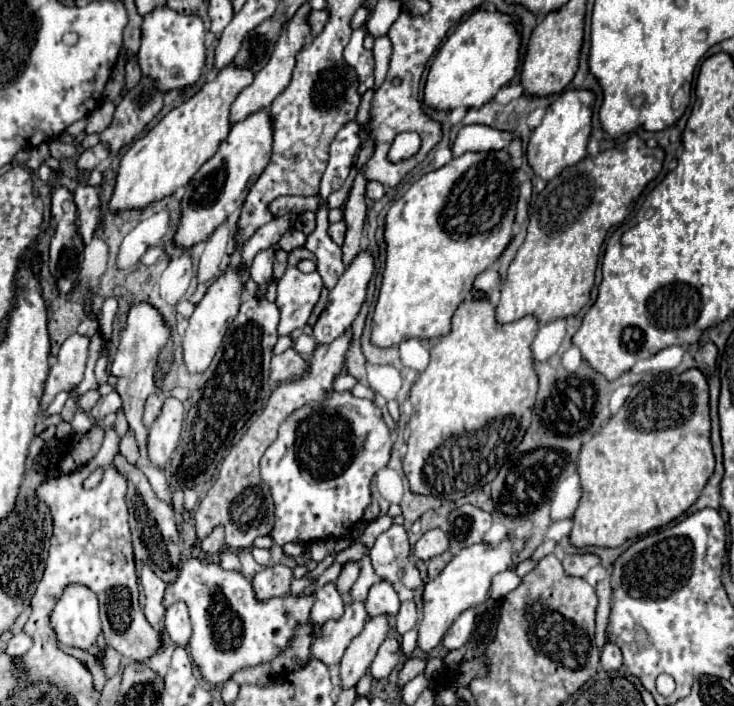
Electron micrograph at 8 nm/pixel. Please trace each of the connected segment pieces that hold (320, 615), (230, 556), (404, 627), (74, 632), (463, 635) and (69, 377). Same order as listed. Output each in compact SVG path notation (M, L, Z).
M325 584L315 594L315 602L311 608L311 620L313 620L313 636L319 636L321 626L331 620L339 618L343 614L343 600L335 588L335 584Z
M225 550L225 552L219 554L219 558L221 558L221 568L223 568L223 570L241 570L241 564L239 564L237 554Z
M407 600L407 602L401 602L401 610L397 614L397 632L399 634L405 634L409 632L413 626L417 624L417 608L415 608L415 602L413 600Z
M67 586L51 612L51 624L61 644L87 650L101 632L97 596L87 586Z
M469 608L465 610L455 622L453 626L447 630L447 634L443 636L443 648L445 650L457 650L457 648L463 648L467 638L471 636L473 632L473 626L475 626L475 612Z
M71 334L63 342L57 354L57 362L49 370L49 376L45 382L45 394L41 398L41 414L45 414L47 406L53 402L53 398L59 392L71 390L83 380L83 370L89 354L87 348L89 348L89 338L81 334Z

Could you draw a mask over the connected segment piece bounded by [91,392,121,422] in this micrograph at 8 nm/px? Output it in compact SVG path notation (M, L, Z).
M111 392L111 394L99 398L97 406L91 410L91 416L95 418L95 422L99 422L99 420L103 420L109 412L117 412L119 408L121 408L121 398L119 398L117 392Z

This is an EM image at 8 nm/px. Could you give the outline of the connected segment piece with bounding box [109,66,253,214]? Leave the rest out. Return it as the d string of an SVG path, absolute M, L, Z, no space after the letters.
M235 66L223 68L217 72L213 82L207 82L195 96L171 110L145 138L133 142L121 158L109 210L113 214L123 210L141 210L185 186L191 176L195 176L195 172L215 154L215 148L219 148L219 144L227 138L229 108L235 102L235 96L239 96L251 80L251 70Z

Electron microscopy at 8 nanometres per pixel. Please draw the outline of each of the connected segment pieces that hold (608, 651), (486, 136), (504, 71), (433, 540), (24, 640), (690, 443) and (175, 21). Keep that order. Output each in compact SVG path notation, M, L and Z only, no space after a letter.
M605 644L603 652L601 652L601 666L607 672L615 672L615 670L623 668L623 656L615 644Z
M481 124L463 126L451 146L453 156L461 156L465 152L497 152L509 146L513 136L509 132L499 132Z
M473 12L437 52L425 82L423 100L433 110L455 108L481 108L485 100L495 98L501 86L505 86L517 70L521 36L513 26L513 18L501 12Z
M433 528L433 530L425 532L425 534L417 540L413 554L415 554L419 560L429 562L431 558L441 556L447 548L449 548L447 534L445 534L443 530L439 530L439 528Z
M25 632L15 634L15 636L9 640L9 644L7 644L7 654L9 654L9 656L23 656L23 654L31 648L31 644L33 644L33 640L31 640L31 636L27 636Z
M691 368L683 374L657 374L643 378L621 410L597 432L579 452L577 474L581 478L581 500L573 514L573 530L569 542L575 548L601 546L617 548L627 540L639 538L655 528L679 518L701 494L713 474L715 458L711 452L711 420L709 420L709 388L705 376Z
M167 6L155 8L143 16L141 24L141 48L139 66L143 76L153 80L153 86L161 92L185 92L201 76L205 66L205 24L195 14L179 14Z

